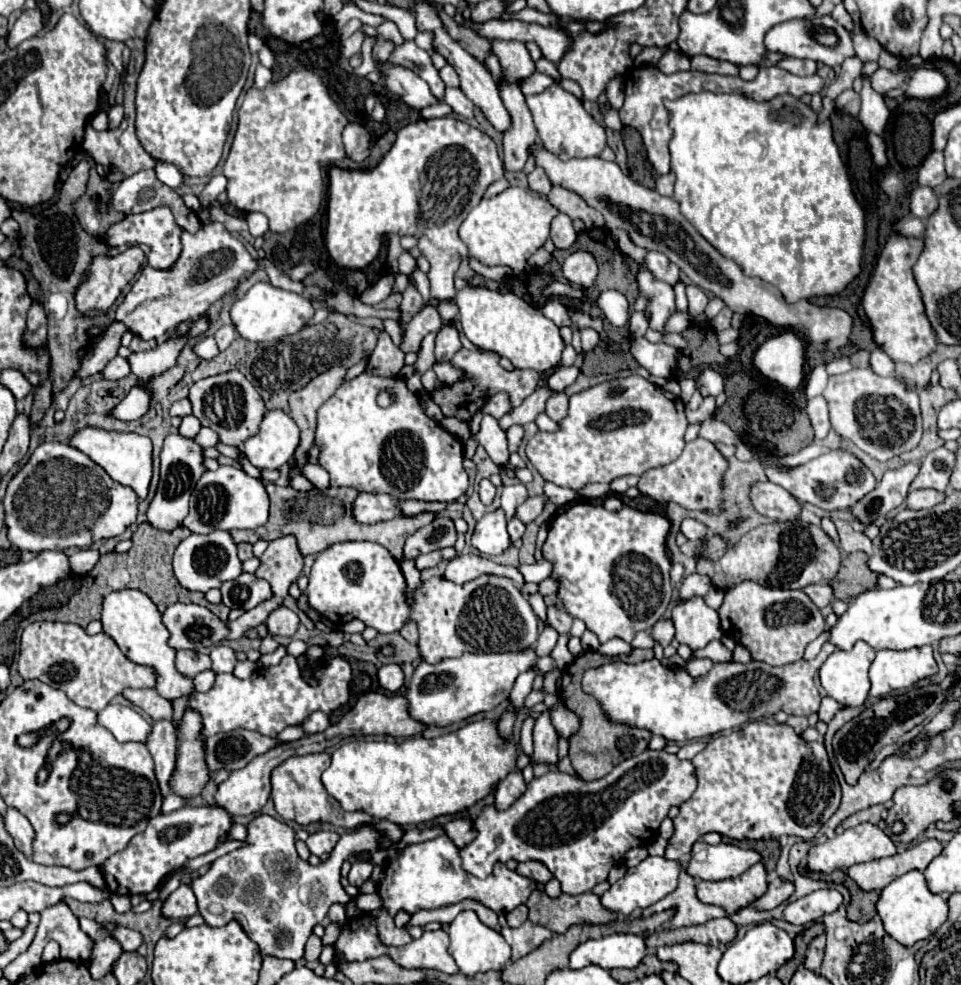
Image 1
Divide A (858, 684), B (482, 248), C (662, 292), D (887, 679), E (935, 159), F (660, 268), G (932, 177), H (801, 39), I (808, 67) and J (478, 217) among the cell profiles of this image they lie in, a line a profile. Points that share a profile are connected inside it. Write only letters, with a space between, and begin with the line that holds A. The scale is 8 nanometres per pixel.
A
B J
C
D
E G
F
H
I

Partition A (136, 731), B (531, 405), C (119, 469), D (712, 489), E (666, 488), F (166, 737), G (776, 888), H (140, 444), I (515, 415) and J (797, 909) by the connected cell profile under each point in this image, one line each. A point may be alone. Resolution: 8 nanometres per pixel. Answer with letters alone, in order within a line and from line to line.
A
B I
C H
D E
F
G
J

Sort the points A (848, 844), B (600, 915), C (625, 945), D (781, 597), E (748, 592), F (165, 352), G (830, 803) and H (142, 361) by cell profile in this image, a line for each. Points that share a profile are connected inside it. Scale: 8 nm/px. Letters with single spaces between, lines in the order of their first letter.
A
B
C
D E
F H
G

